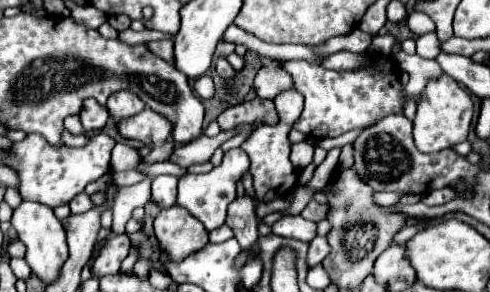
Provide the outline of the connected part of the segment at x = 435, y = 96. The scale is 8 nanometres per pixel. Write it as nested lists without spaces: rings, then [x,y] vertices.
[[[442,74],[440,78],[430,80],[420,96],[422,98],[418,102],[418,112],[414,118],[414,142],[420,152],[432,154],[444,148],[452,148],[468,138],[468,130],[474,116],[474,102],[466,88],[462,88],[448,74]]]

